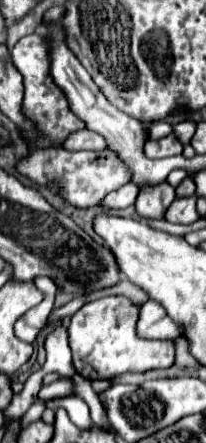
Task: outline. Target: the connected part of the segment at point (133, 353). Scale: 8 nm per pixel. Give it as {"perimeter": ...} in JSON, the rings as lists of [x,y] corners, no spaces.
{"perimeter":[[[103,297],[93,303],[83,305],[69,323],[69,347],[73,351],[73,365],[75,371],[85,379],[113,379],[123,373],[145,373],[149,369],[165,369],[173,365],[175,349],[173,341],[145,341],[135,335],[135,323],[137,323],[139,307],[135,307],[125,297]]]}

